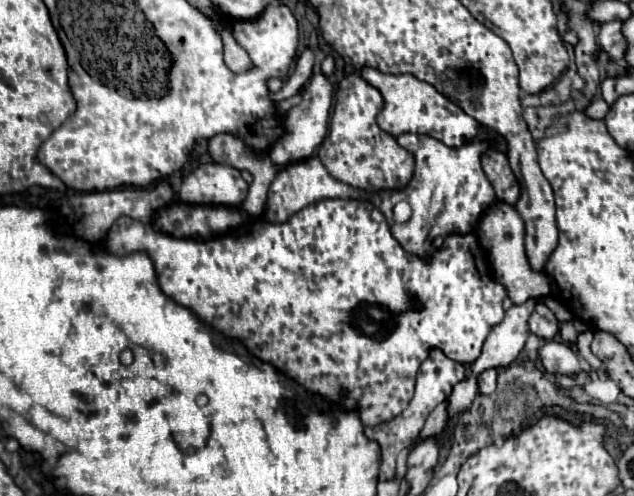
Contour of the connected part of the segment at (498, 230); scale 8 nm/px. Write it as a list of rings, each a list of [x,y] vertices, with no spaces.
[[[496,201],[494,205],[490,205],[480,219],[476,235],[480,237],[482,247],[490,253],[496,281],[500,281],[508,289],[508,295],[516,305],[522,305],[528,299],[548,297],[554,293],[552,281],[548,281],[548,277],[542,271],[534,271],[528,263],[528,257],[524,251],[524,223],[514,205],[508,205],[502,201]]]

